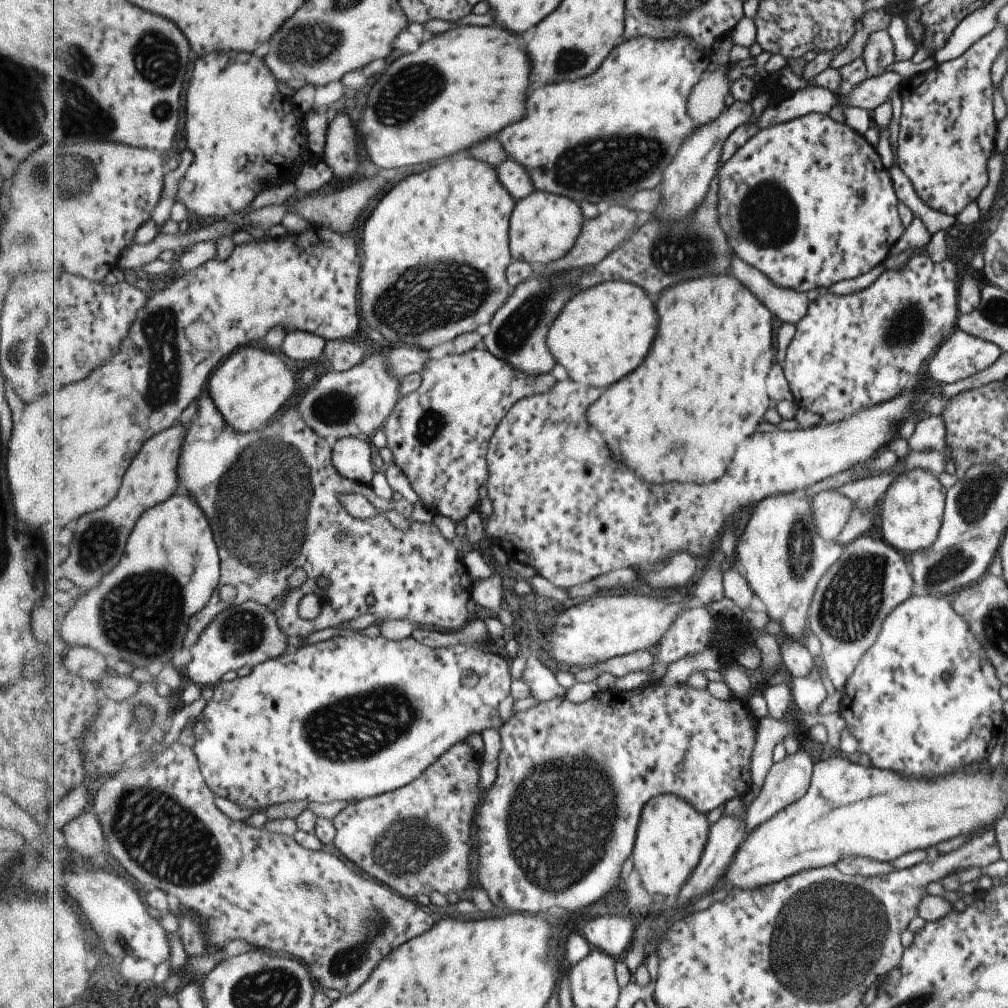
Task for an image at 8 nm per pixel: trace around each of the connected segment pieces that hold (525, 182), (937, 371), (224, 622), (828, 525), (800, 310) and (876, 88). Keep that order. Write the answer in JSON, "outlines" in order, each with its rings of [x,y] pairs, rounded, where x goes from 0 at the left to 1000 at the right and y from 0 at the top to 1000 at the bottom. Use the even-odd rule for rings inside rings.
{"outlines":[[[[505,157],[495,164],[495,177],[513,200],[532,188],[523,166],[513,158]]],[[[948,325],[930,345],[930,348],[918,358],[913,373],[937,381],[947,380],[980,365],[990,357],[992,352],[993,347],[987,341],[961,333]]],[[[251,595],[229,599],[201,625],[201,629],[188,643],[190,655],[183,668],[188,677],[199,683],[213,683],[224,667],[239,665],[241,661],[255,662],[280,652],[286,643],[285,630],[281,629],[271,605]]],[[[816,486],[805,494],[805,514],[808,515],[809,526],[816,536],[826,538],[838,522],[844,504],[846,498],[828,486]]],[[[727,253],[725,258],[725,273],[730,278],[733,278],[735,282],[741,282],[756,301],[759,301],[766,309],[769,310],[769,314],[773,315],[773,318],[779,321],[793,321],[799,313],[803,312],[803,306],[805,302],[805,293],[799,292],[799,290],[791,290],[791,288],[783,288],[783,286],[777,286],[773,282],[766,282],[765,278],[755,270],[752,266],[741,262],[733,254]]],[[[878,71],[868,77],[858,77],[840,95],[828,93],[830,103],[822,107],[820,115],[826,121],[836,122],[838,107],[850,106],[860,111],[866,110],[872,103],[876,103],[876,99],[884,96],[885,87],[889,83],[889,74],[886,71]]]]}

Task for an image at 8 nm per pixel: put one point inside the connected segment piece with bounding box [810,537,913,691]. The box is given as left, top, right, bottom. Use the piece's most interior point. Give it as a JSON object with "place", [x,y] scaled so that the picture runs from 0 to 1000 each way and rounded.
{"place":[863,573]}

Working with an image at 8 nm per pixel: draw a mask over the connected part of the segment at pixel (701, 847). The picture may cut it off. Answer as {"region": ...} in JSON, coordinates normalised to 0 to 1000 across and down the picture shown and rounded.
{"region":[[[656,788],[656,790],[650,792],[641,800],[634,817],[633,830],[631,831],[630,842],[626,852],[629,856],[629,861],[635,869],[636,878],[643,887],[669,891],[677,885],[678,879],[696,855],[701,835],[704,832],[705,821],[701,808],[689,804],[684,796],[674,792],[674,790],[670,790],[670,788]]]}

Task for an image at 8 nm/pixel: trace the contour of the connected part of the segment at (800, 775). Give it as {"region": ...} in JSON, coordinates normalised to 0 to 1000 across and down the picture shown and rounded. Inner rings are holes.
{"region":[[[793,743],[786,749],[780,749],[776,755],[767,758],[752,791],[740,806],[741,829],[749,821],[753,821],[761,813],[765,813],[769,807],[775,806],[780,800],[792,795],[803,784],[807,759],[803,746],[798,743]]]}

